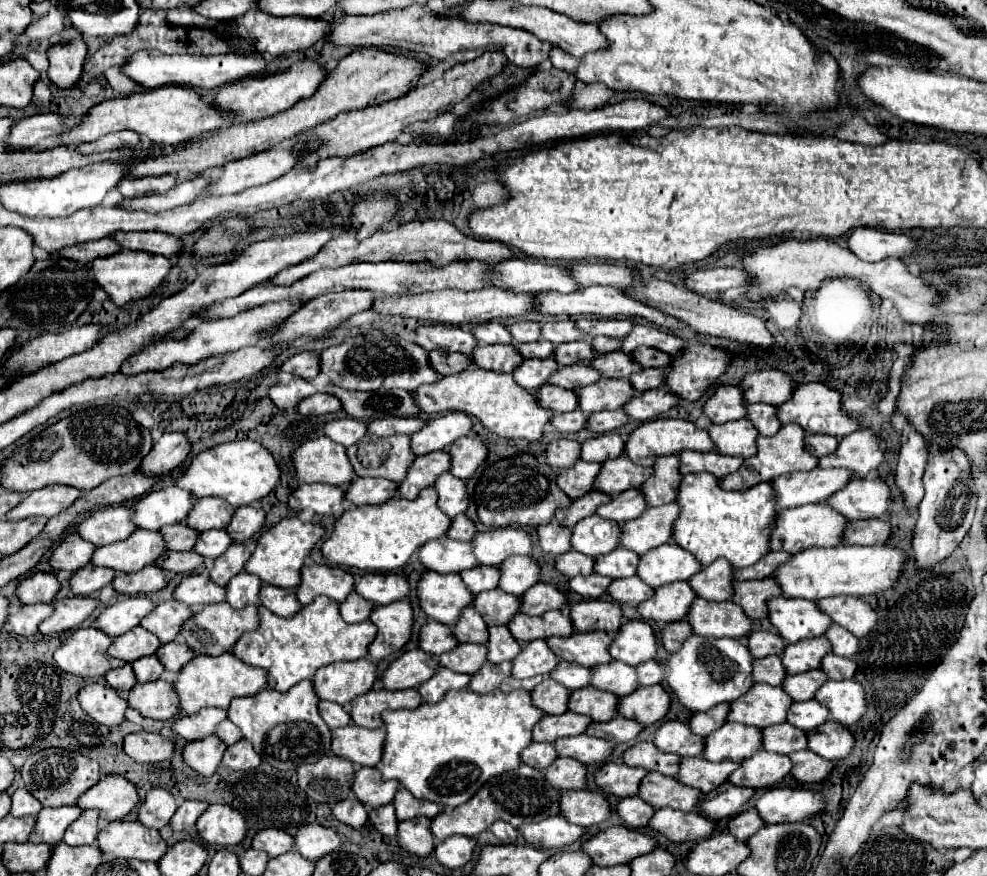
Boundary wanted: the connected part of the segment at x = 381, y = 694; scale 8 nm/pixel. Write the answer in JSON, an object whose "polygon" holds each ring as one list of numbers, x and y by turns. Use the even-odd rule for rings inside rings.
{"polygon":[[371,689,371,693,363,693,351,701,349,717,355,725,365,729,381,727,381,713,387,709,415,709,421,703,421,697,415,689,403,691,387,691,387,689]]}

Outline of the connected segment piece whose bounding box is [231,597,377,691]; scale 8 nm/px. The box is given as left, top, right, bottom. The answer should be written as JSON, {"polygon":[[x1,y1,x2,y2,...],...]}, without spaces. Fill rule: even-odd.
{"polygon":[[329,597,315,601,293,617,277,617,269,609,259,607,259,627,243,633,233,645,231,655,239,661,267,671,267,687,287,691,303,679,311,679,315,671,333,661,353,661,367,653,367,645,375,639,377,627,371,621,349,625,339,615,339,603]]}

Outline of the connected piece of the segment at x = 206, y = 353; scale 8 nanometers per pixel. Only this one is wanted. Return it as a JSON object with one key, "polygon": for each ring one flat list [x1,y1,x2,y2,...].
{"polygon":[[275,301,275,303,261,305,257,309,249,309,245,313,239,313,237,317,217,319,217,321,201,321,193,329,191,337,187,337,185,341,161,341,157,345,151,345,149,349,143,349,141,353,135,353,133,357,125,359,123,365,121,365,121,373,135,375,135,373,141,373,141,371,161,371,161,369,171,367,173,363,197,363,199,359,205,359,205,357,211,357,211,355,237,351,245,345,253,345,257,341,257,333,261,329,267,329,275,321,289,317,299,307,301,307,301,303,297,303,297,301]]}

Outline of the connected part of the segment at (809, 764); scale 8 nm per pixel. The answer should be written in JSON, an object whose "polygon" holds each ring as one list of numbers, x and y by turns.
{"polygon":[[807,749,791,753,789,759,793,761,791,777,801,781,801,783,819,783,833,769,831,761,825,761,819,755,815,755,813,751,807,751]]}

